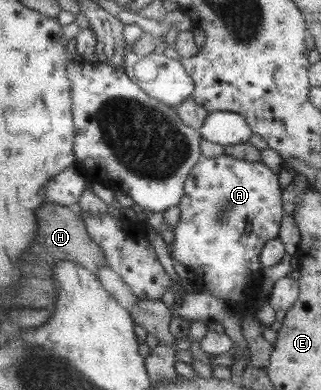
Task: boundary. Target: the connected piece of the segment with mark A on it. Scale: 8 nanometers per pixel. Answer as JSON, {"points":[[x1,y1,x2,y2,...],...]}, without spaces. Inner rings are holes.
{"points":[[222,155,201,158,191,170,185,184,186,194,181,200,181,219,174,227,174,242,170,256,193,271,199,286,205,286,214,296,225,300,235,311,247,315,250,308,257,310,256,294,262,286,261,254,270,240,280,236,280,224,284,220,282,192,278,173,272,172,262,161,252,162]]}

